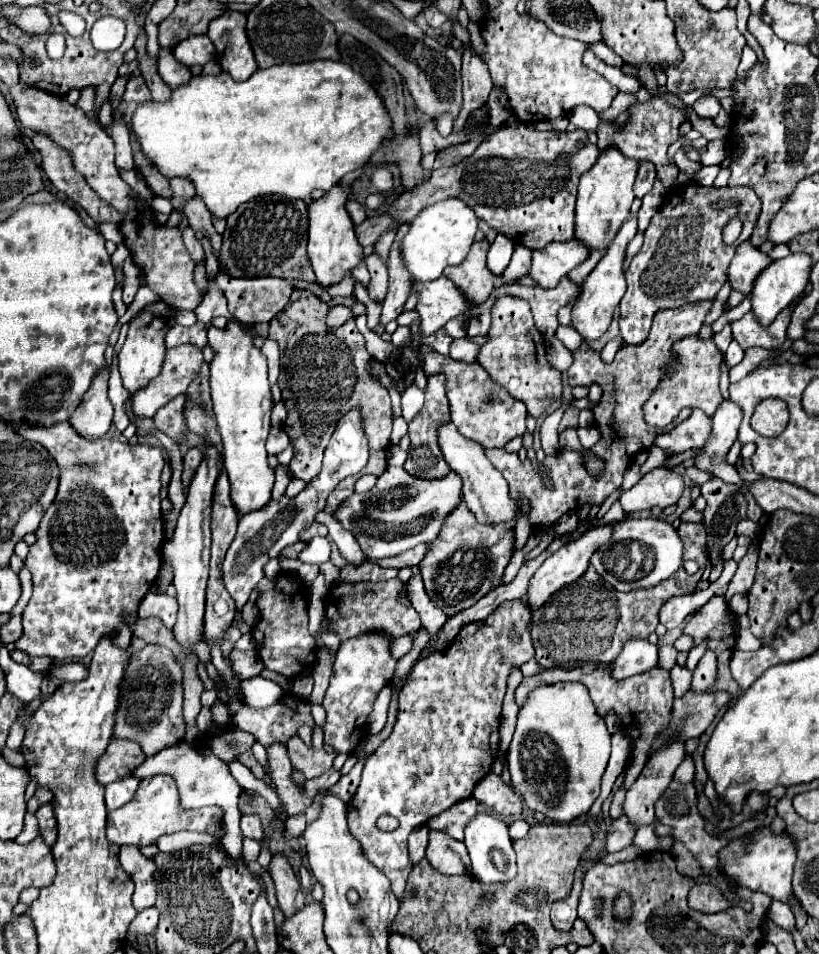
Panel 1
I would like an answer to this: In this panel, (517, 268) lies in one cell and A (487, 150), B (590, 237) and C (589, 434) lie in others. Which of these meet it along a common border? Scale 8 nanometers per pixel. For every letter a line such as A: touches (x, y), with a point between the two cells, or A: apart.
A: touches (523, 245)
B: apart
C: apart

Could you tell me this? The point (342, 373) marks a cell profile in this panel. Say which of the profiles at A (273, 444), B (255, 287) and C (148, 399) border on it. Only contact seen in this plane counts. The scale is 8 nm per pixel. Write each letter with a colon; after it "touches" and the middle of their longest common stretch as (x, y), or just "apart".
A: touches (286, 435)
B: touches (284, 308)
C: apart

